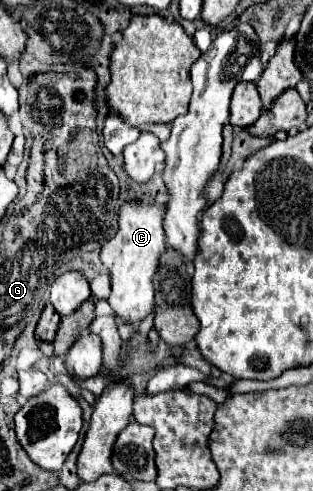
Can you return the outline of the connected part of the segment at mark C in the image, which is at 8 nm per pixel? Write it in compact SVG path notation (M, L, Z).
M128 201L120 207L120 221L116 235L102 247L100 259L108 267L112 277L112 293L108 303L126 323L142 321L154 307L154 275L160 265L160 255L166 251L164 223L166 205Z

